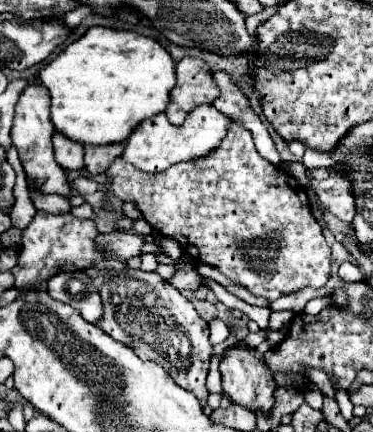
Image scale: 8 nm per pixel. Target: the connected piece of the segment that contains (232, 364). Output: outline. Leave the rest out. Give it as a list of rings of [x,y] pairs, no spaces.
[[[231,345],[225,349],[225,357],[221,359],[221,375],[223,375],[223,393],[237,405],[245,405],[251,411],[263,409],[269,411],[273,405],[273,391],[275,391],[275,379],[269,367],[263,359],[257,357],[257,351],[253,347],[241,347]]]

